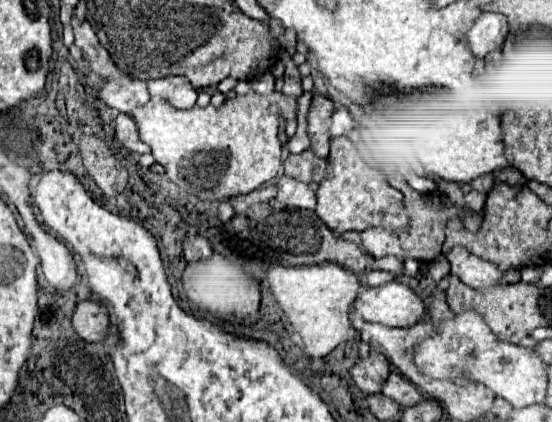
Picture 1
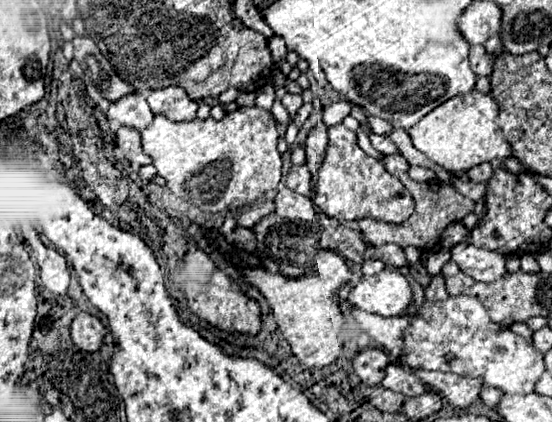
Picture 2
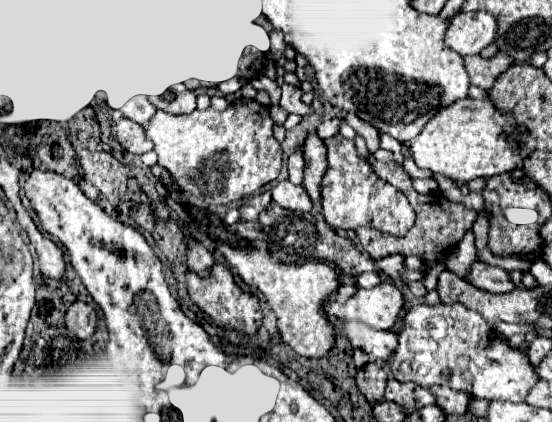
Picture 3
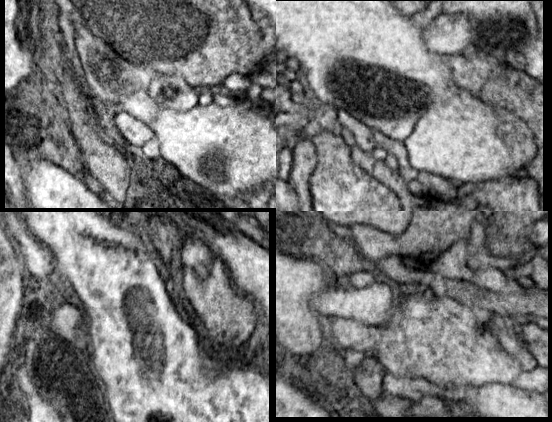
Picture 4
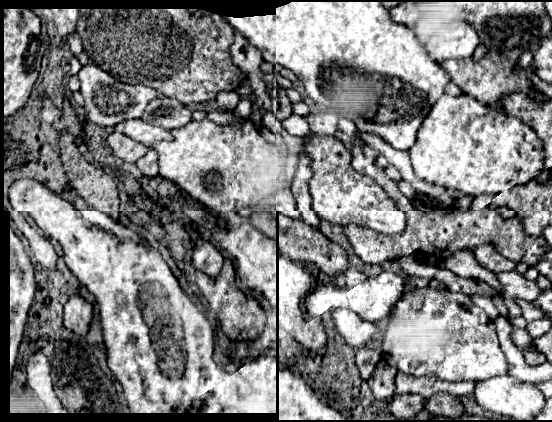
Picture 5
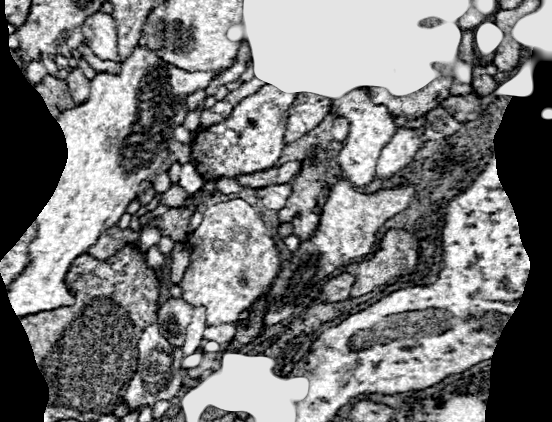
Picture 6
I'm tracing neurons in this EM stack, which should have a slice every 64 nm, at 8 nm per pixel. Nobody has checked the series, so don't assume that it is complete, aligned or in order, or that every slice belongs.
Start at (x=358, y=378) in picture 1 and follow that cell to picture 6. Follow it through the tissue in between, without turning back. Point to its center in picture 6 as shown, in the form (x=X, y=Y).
(x=465, y=106)

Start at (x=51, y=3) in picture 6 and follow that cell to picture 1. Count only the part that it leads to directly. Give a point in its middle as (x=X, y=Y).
(x=535, y=33)

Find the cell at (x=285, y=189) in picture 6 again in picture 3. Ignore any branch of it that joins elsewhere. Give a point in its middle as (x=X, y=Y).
(x=295, y=198)

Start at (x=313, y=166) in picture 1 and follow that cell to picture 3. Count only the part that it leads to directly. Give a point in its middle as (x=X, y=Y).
(x=296, y=161)

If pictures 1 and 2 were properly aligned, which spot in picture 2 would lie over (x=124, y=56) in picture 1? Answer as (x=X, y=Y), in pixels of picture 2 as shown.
(x=124, y=67)

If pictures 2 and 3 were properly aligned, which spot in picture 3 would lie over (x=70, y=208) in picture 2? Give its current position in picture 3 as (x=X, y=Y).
(x=70, y=197)

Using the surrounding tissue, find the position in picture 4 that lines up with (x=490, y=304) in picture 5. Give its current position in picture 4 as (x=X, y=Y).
(x=476, y=307)

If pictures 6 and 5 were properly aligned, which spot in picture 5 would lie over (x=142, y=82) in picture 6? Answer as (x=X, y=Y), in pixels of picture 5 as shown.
(x=400, y=83)

